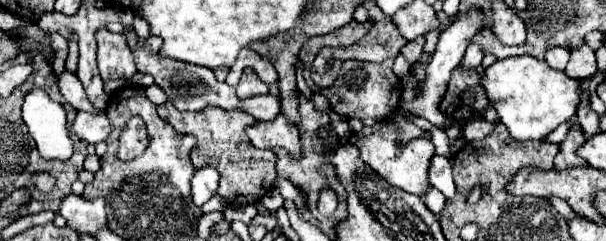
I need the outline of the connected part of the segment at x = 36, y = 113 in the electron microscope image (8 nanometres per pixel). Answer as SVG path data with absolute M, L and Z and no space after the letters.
M32 90L26 94L24 104L22 104L22 120L26 122L28 134L34 138L36 148L42 158L66 160L74 152L74 144L72 144L68 128L66 128L66 110L60 102L50 100L50 96L44 90Z

